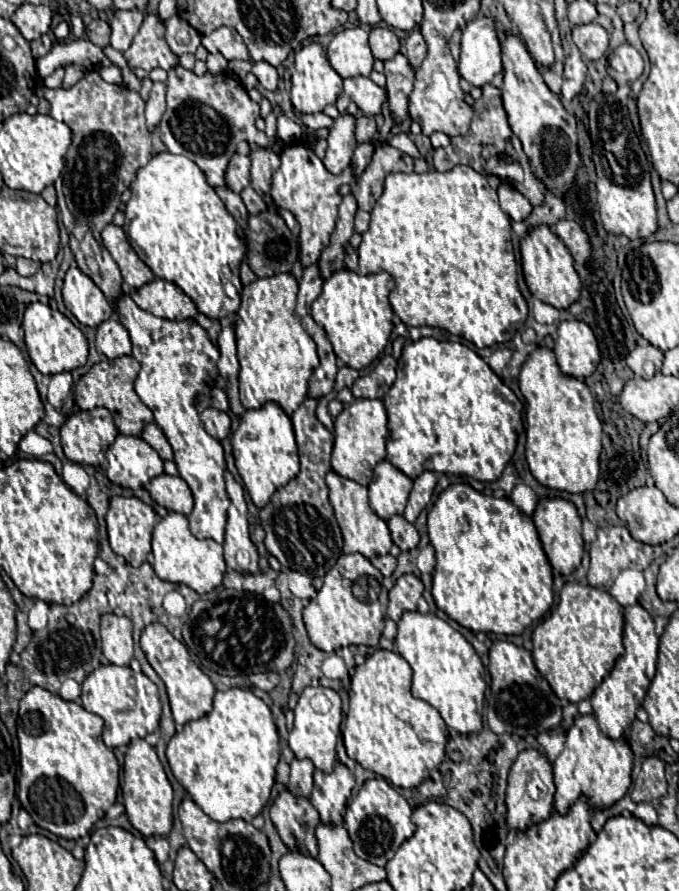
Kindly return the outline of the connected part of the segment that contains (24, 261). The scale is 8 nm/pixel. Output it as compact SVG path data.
M18 258L16 270L18 270L20 276L32 276L32 274L36 274L36 270L38 270L38 262L28 260L28 258Z

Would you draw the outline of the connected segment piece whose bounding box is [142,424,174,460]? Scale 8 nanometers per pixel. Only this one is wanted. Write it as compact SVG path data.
M148 424L148 426L144 428L142 440L144 440L146 444L150 444L150 446L158 452L158 456L160 456L162 460L172 460L172 458L174 458L174 456L172 456L172 446L168 444L166 436L162 434L162 430L160 430L156 424Z

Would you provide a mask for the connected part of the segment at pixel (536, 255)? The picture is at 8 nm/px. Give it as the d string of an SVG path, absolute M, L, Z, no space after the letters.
M548 226L530 230L526 238L522 238L520 250L522 250L522 270L524 270L526 284L538 300L558 310L568 310L570 304L580 300L582 282L574 270L574 260L570 252L566 252L566 246L558 240L558 236L554 236L554 232Z

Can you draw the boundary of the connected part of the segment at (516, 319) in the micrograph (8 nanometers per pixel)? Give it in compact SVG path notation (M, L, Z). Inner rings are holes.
M456 166L450 172L436 172L430 170L426 174L388 174L386 176L386 184L384 184L384 194L380 196L380 200L376 202L374 210L372 210L372 220L370 220L370 228L368 232L362 234L362 244L358 248L358 256L360 256L360 274L376 274L378 270L388 272L394 278L394 292L390 294L390 306L394 310L394 314L400 316L400 320L406 326L434 326L434 328L442 328L448 330L450 334L462 336L468 342L472 342L476 348L486 348L486 346L496 346L496 344L504 344L506 340L510 340L516 330L526 322L528 316L528 306L524 296L518 290L516 284L516 258L514 258L514 248L510 238L510 218L500 210L498 204L498 194L496 190L490 188L486 176L474 172L472 168L466 166Z

